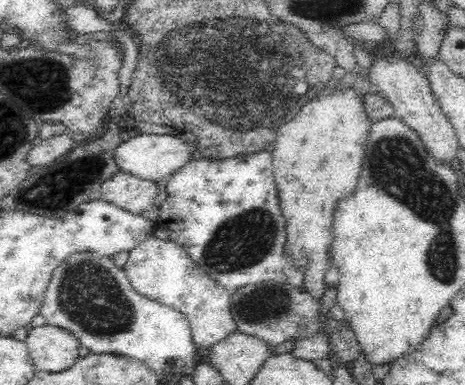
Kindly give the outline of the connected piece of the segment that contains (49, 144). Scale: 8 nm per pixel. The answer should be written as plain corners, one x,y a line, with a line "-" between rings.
62,130
61,134
42,139
40,144
32,147
31,152
28,152
27,161
32,167
46,167
54,160
68,155
79,142
78,136

